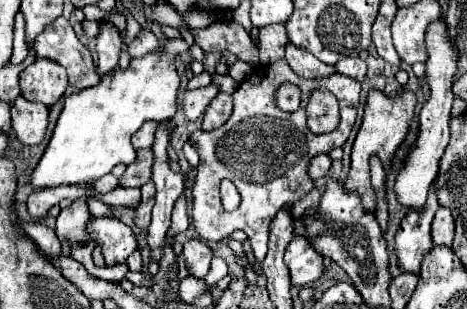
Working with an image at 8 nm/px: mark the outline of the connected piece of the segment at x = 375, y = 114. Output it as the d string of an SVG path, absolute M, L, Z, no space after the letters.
M370 90L368 92L368 100L364 106L364 118L362 118L362 126L356 134L354 146L352 146L352 164L344 182L346 192L358 194L362 200L362 206L366 208L366 212L376 212L378 204L376 204L376 192L372 188L370 182L370 158L378 156L386 174L390 174L392 168L392 160L396 156L396 150L400 148L400 144L404 142L408 130L410 130L410 122L414 118L414 106L416 106L416 96L412 92L404 92L396 98L388 98L386 94L378 92L378 90Z

